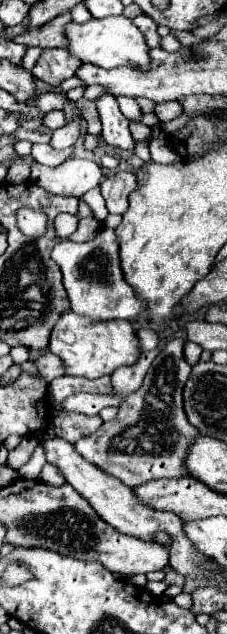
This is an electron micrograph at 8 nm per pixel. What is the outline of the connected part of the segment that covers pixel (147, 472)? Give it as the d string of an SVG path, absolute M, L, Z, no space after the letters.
M184 339L166 343L146 373L144 385L120 403L118 417L102 423L98 433L74 443L74 449L84 459L100 467L106 475L118 477L128 487L160 477L182 477L186 443L198 435L198 429L188 423L182 409L182 389L192 369L184 359L184 343Z

